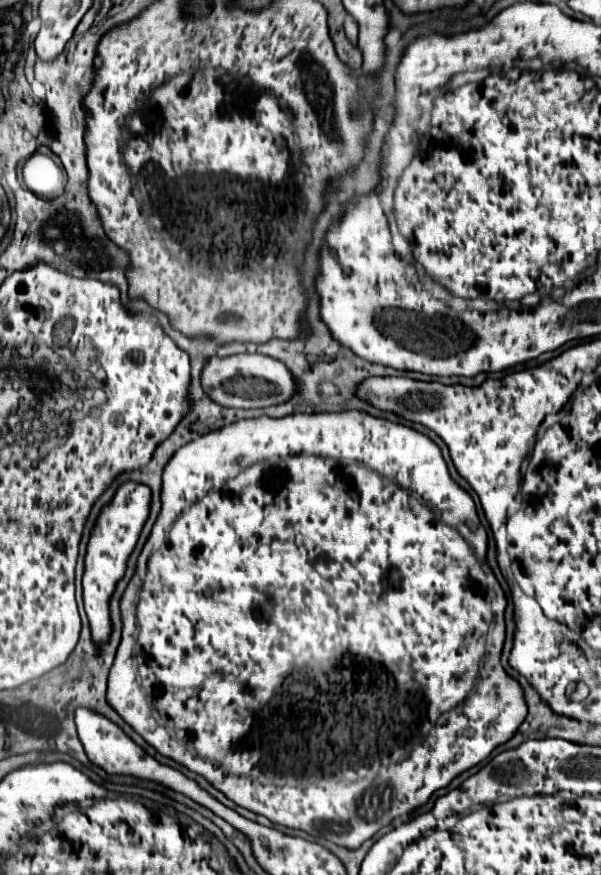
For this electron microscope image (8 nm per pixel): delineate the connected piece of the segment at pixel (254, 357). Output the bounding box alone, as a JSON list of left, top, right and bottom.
[203,354,299,408]

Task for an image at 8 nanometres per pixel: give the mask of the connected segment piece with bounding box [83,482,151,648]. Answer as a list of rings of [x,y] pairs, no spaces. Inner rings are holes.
[[[127,482],[123,484],[113,502],[105,506],[97,518],[97,524],[91,532],[91,540],[87,546],[85,556],[85,574],[83,574],[83,600],[85,600],[85,612],[91,624],[91,636],[97,648],[109,642],[113,624],[111,624],[111,612],[109,612],[109,600],[115,592],[117,582],[125,576],[127,560],[133,554],[137,540],[141,536],[141,528],[145,526],[151,510],[151,490],[145,484]]]

